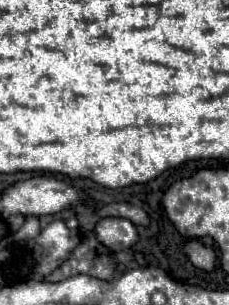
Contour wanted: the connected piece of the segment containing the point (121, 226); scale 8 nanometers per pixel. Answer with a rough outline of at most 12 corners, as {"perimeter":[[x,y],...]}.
{"perimeter":[[103,218],[93,234],[113,252],[137,242],[133,222]]}

